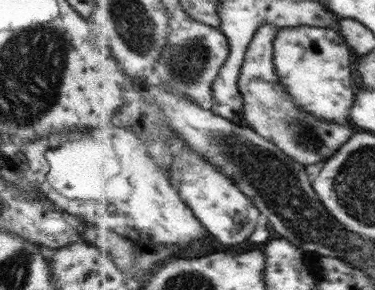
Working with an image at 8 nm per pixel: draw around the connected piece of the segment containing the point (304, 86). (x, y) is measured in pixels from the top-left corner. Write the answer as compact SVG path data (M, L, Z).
M305 24L281 28L274 41L274 62L280 81L303 110L343 126L350 125L358 87L354 81L356 53L338 28L325 29Z

